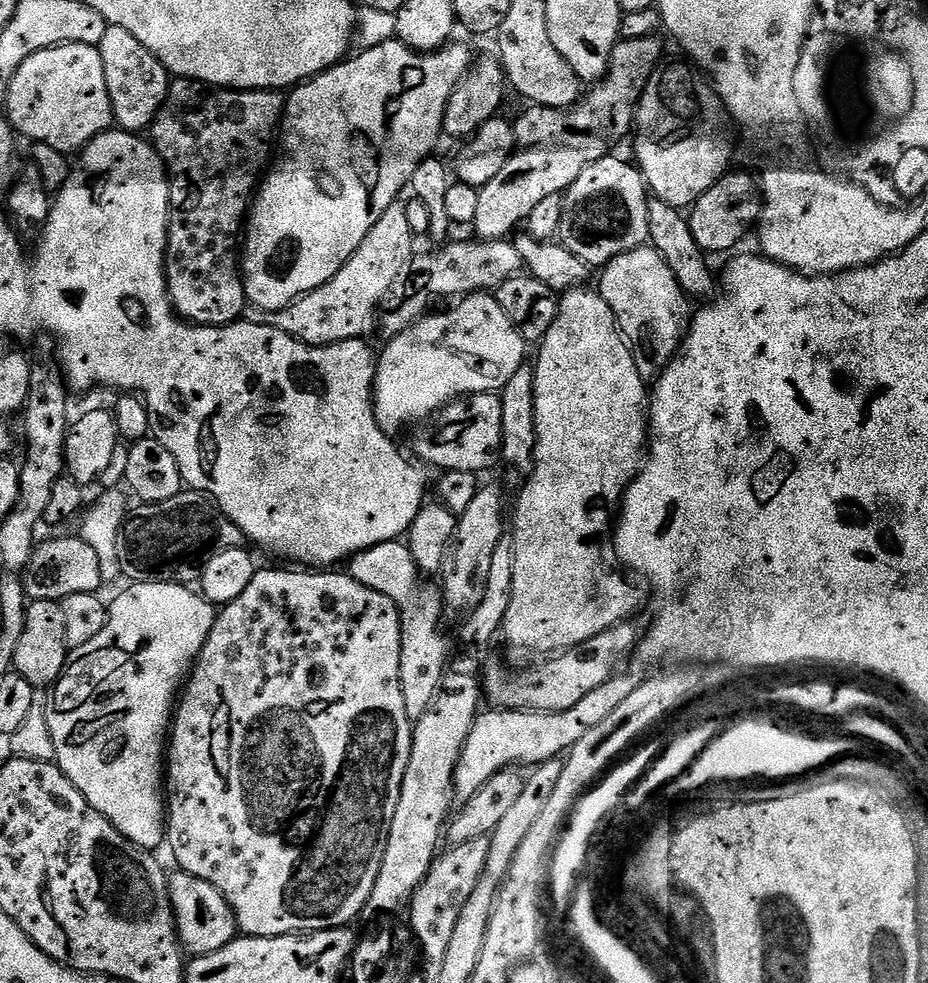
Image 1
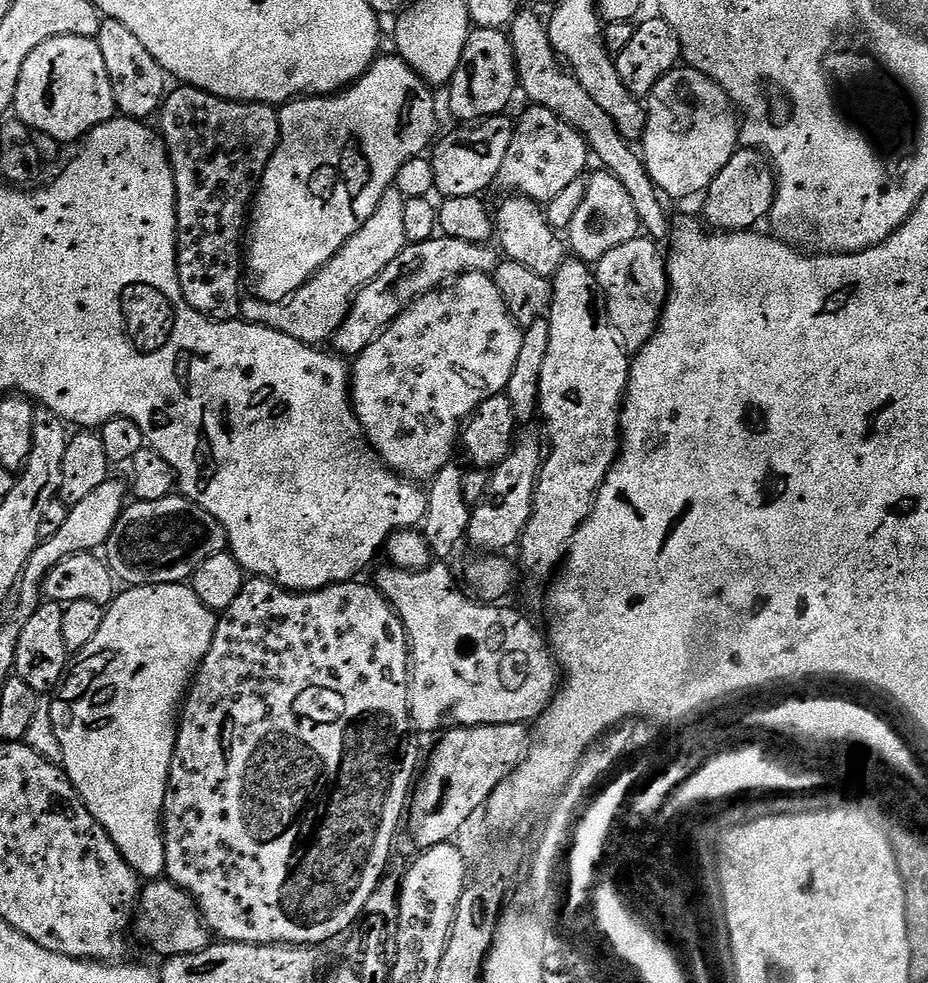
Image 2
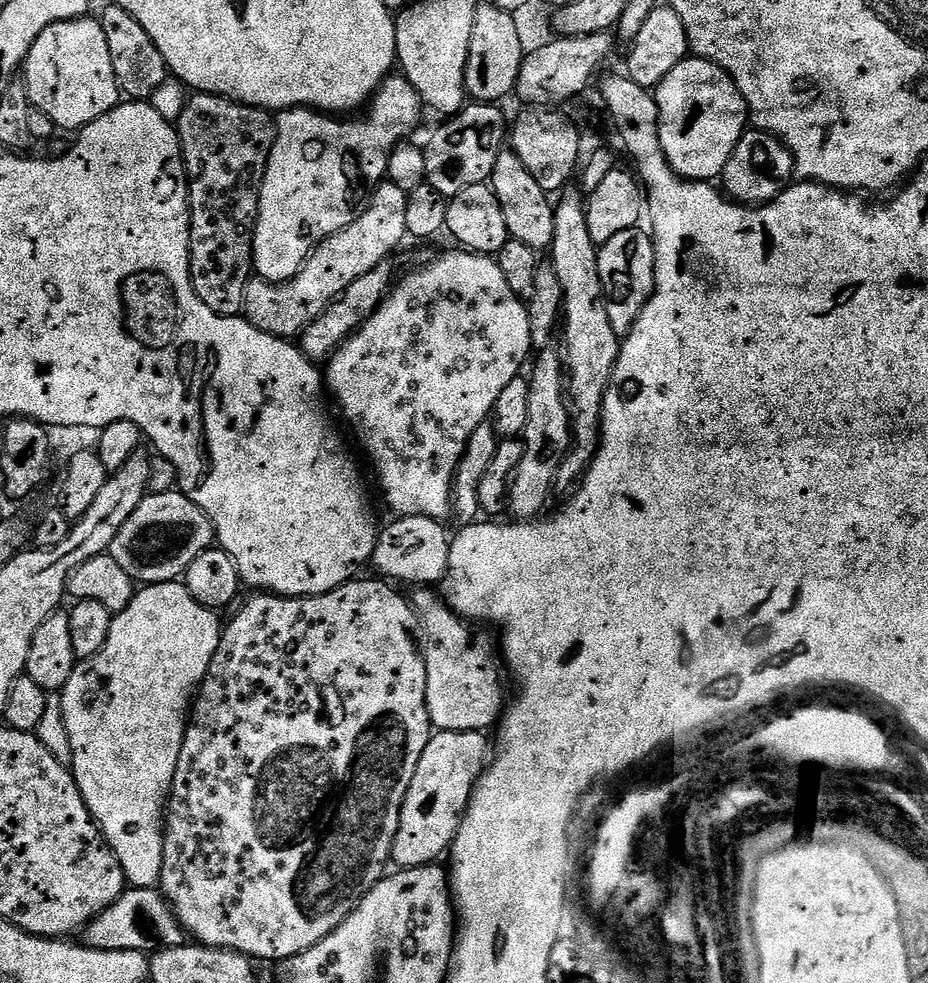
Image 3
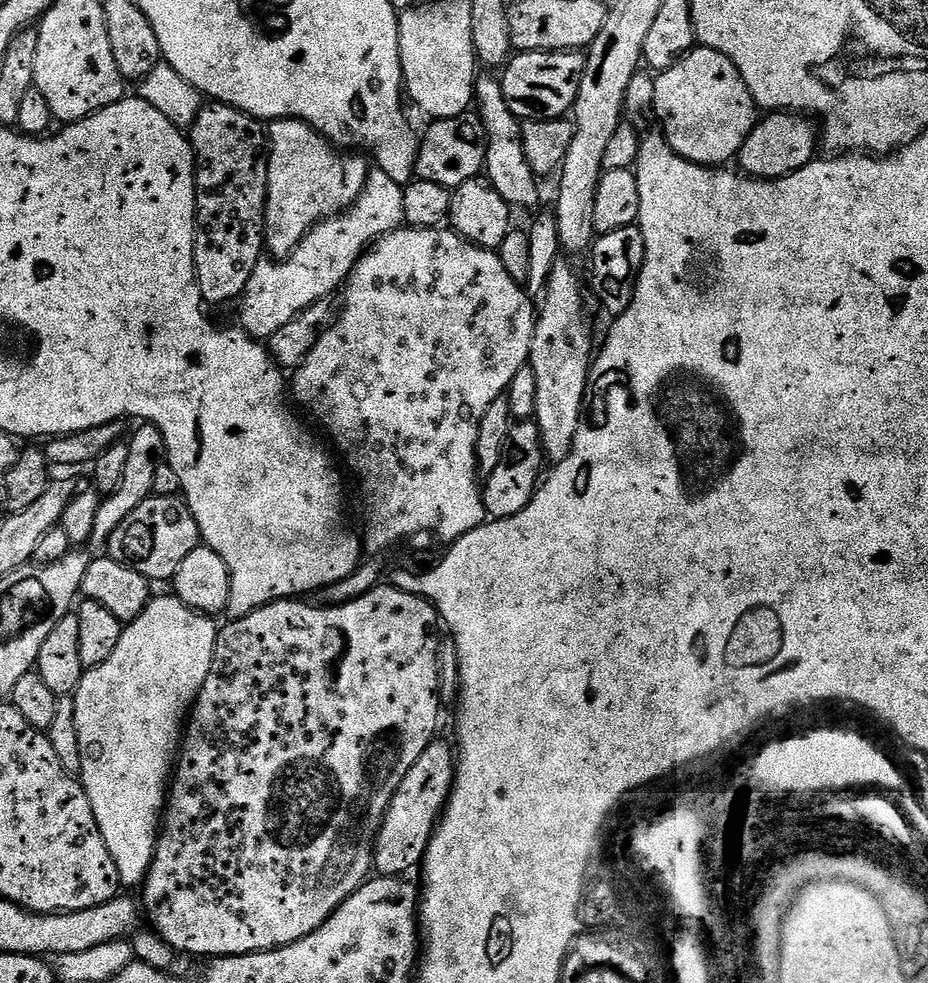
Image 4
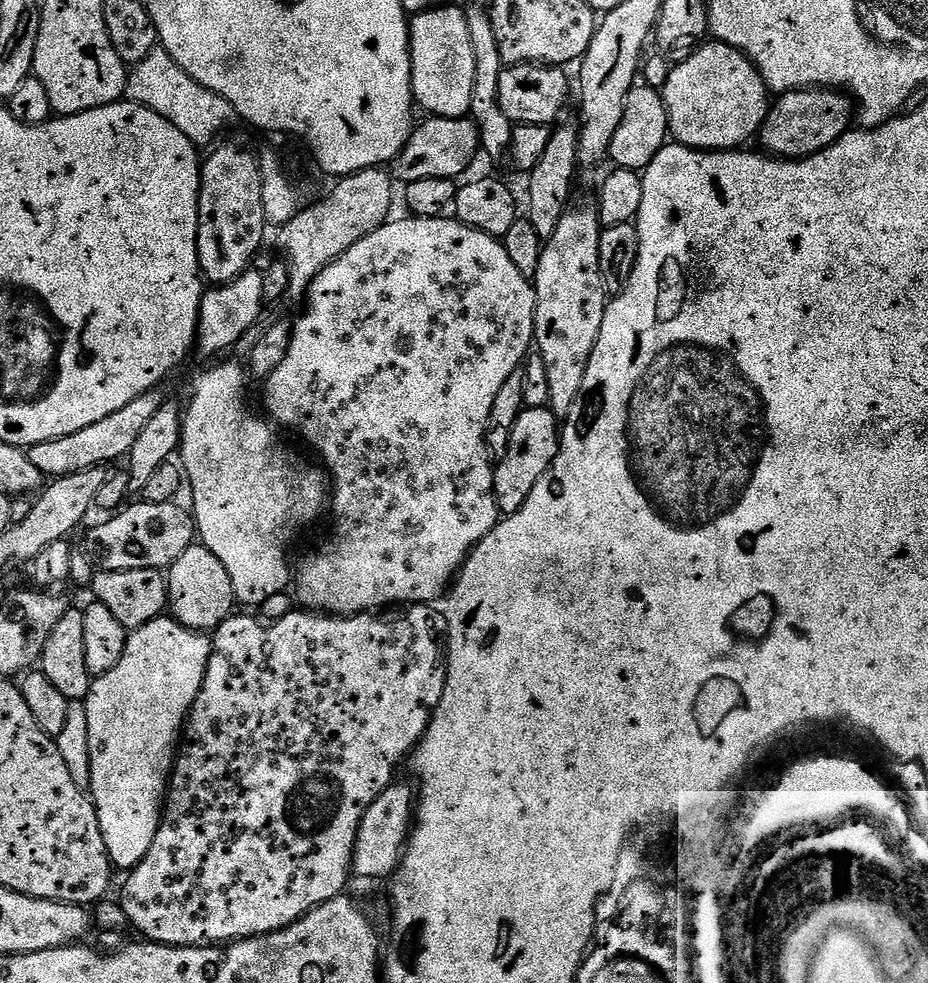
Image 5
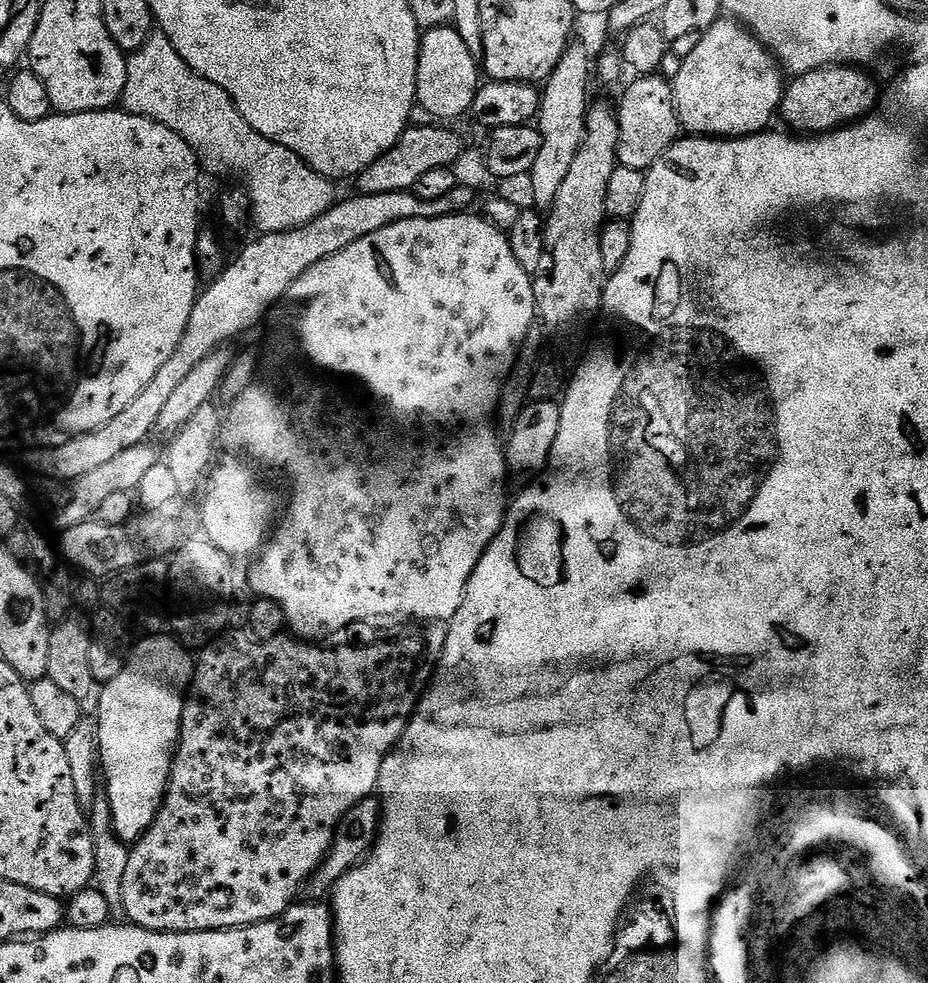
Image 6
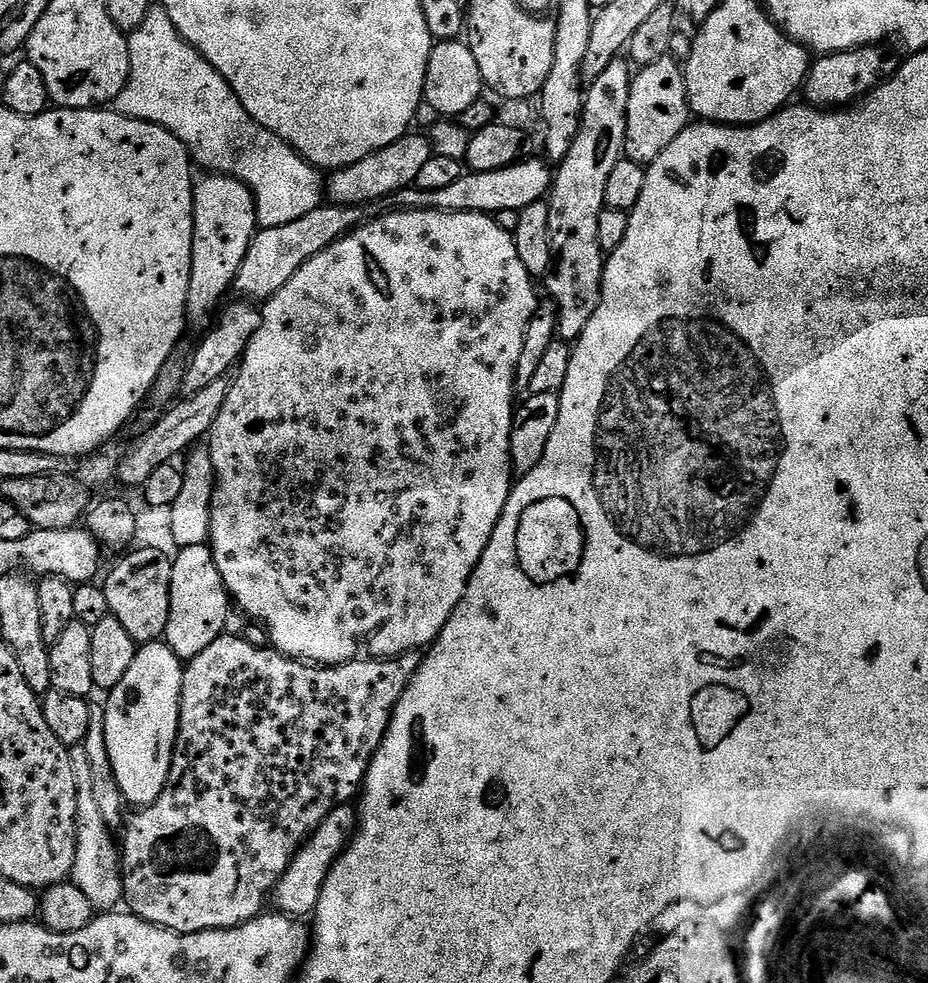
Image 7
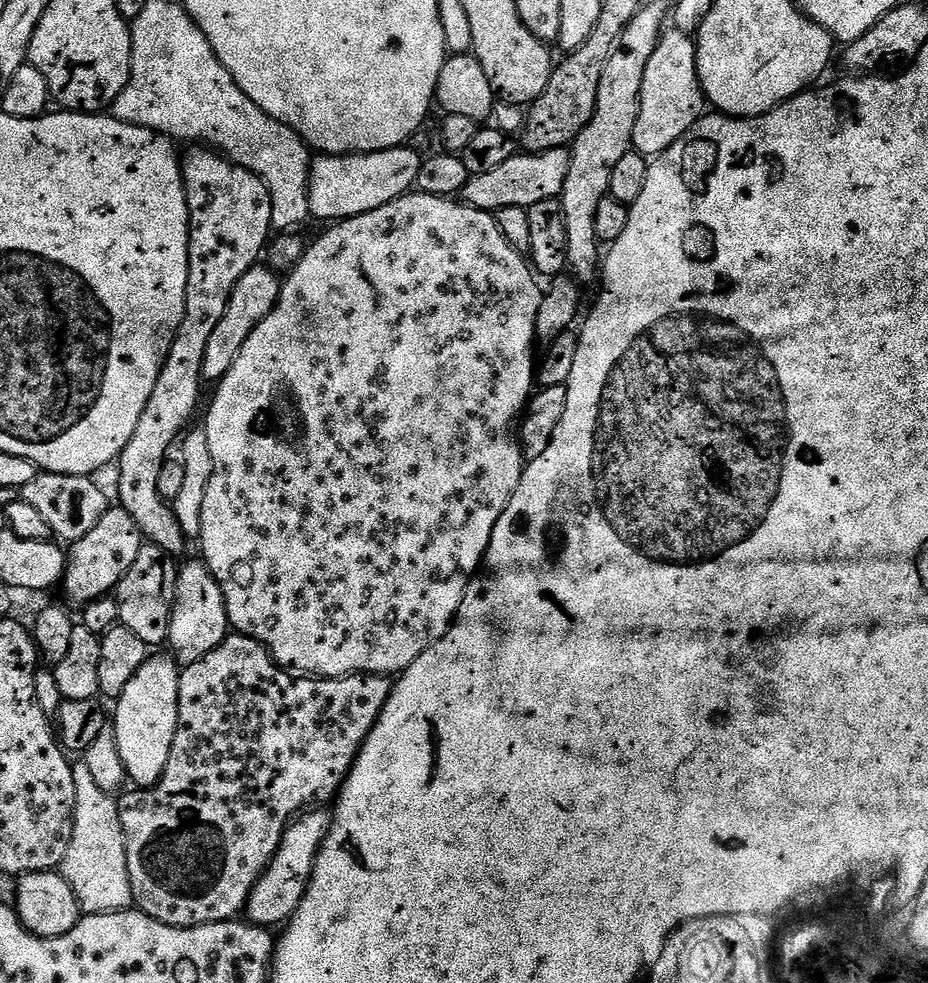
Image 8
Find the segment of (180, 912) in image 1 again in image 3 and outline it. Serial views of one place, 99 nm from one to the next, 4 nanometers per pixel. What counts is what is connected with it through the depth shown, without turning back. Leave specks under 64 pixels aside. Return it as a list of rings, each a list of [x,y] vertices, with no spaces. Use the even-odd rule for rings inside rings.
[[[129,887],[82,929],[84,947],[94,950],[134,950],[151,954],[161,948],[183,945],[185,940],[186,933],[180,919],[173,914],[163,892],[156,888]]]

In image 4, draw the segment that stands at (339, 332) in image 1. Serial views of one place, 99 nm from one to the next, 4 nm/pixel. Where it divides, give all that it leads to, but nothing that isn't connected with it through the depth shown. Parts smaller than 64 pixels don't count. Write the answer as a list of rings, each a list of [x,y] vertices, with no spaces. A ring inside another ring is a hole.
[[[373,167],[366,178],[362,194],[358,194],[356,201],[345,212],[312,225],[295,250],[279,262],[262,258],[258,266],[254,266],[254,274],[250,274],[250,282],[238,301],[239,327],[252,339],[267,342],[274,334],[278,334],[278,330],[282,330],[282,326],[286,326],[286,322],[299,316],[311,304],[327,301],[328,295],[347,281],[365,252],[377,240],[404,224],[403,193],[402,185],[394,182],[390,174]]]

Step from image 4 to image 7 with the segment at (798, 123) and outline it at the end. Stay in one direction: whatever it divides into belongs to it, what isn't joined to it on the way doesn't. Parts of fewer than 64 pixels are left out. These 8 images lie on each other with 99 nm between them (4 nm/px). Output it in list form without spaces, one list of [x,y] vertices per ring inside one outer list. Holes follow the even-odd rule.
[[[869,46],[866,48],[851,48],[845,52],[829,52],[811,61],[808,69],[808,77],[804,80],[802,89],[803,99],[809,105],[822,109],[827,109],[829,106],[851,106],[861,96],[867,96],[878,85],[891,78],[899,70],[901,63],[901,57],[896,57],[888,49],[888,46]]]

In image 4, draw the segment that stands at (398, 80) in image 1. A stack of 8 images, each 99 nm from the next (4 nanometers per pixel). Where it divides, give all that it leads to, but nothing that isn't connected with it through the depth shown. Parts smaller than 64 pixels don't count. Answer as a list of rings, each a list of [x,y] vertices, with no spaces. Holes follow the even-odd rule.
[[[273,120],[267,125],[266,135],[269,143],[268,201],[264,211],[264,242],[273,257],[283,258],[295,250],[300,239],[312,229],[312,225],[345,212],[356,201],[358,194],[362,194],[364,189],[370,164],[363,155],[353,154],[348,150],[341,151],[309,124],[303,124],[300,120]]]

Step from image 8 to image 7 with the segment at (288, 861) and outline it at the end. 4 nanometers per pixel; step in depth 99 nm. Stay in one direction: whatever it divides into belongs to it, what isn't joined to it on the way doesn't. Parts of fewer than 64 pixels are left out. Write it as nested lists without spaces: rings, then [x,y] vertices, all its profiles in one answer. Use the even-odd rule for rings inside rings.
[[[351,803],[338,806],[324,819],[322,826],[318,826],[318,830],[312,835],[312,838],[298,849],[286,874],[282,874],[282,878],[276,883],[274,904],[276,900],[277,906],[280,907],[277,909],[283,915],[293,918],[308,918],[315,913],[318,898],[322,898],[322,886],[326,882],[334,862],[348,847],[356,831],[357,823],[358,812]]]

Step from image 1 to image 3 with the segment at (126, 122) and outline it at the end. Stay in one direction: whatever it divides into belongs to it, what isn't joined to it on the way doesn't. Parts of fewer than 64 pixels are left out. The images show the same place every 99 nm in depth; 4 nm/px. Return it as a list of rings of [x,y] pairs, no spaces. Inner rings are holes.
[[[115,2],[109,3],[109,8],[99,13],[98,19],[102,34],[106,34],[106,47],[110,50],[110,62],[121,93],[136,102],[147,101],[170,76],[168,63],[162,58],[158,46],[154,46],[154,38],[142,30],[142,22],[138,22],[134,14],[122,10],[122,6]]]

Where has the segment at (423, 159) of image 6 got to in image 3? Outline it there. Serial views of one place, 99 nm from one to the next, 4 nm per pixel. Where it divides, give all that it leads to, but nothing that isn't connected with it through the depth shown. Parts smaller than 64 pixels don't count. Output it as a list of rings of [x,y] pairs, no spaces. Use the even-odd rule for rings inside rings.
[[[469,103],[455,113],[432,137],[424,148],[426,174],[424,179],[446,198],[451,198],[466,186],[478,186],[491,181],[494,162],[506,146],[506,120],[496,104]]]

